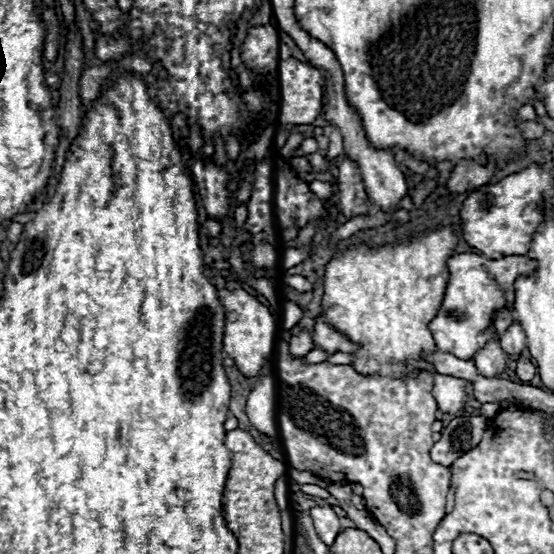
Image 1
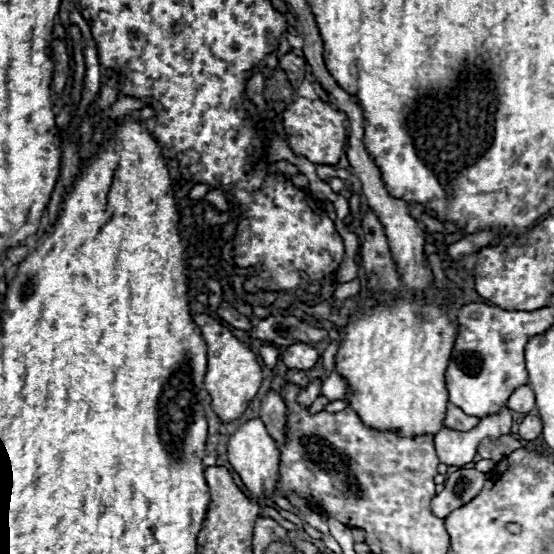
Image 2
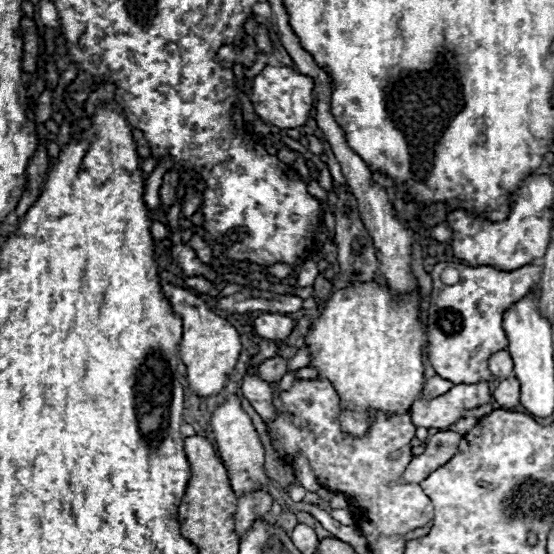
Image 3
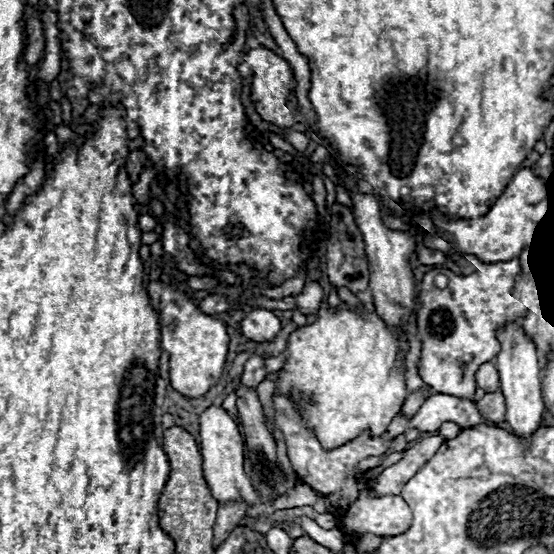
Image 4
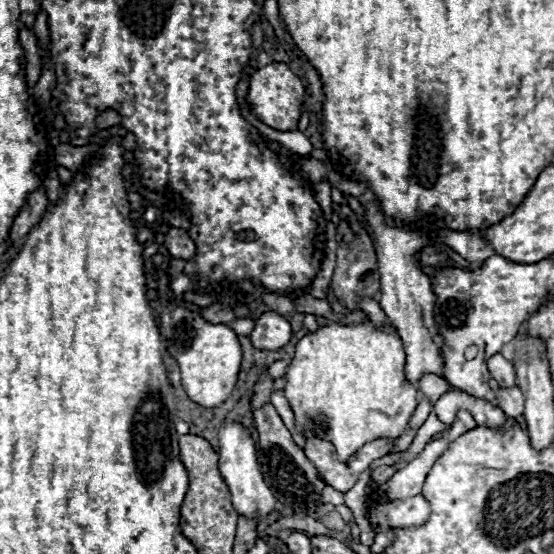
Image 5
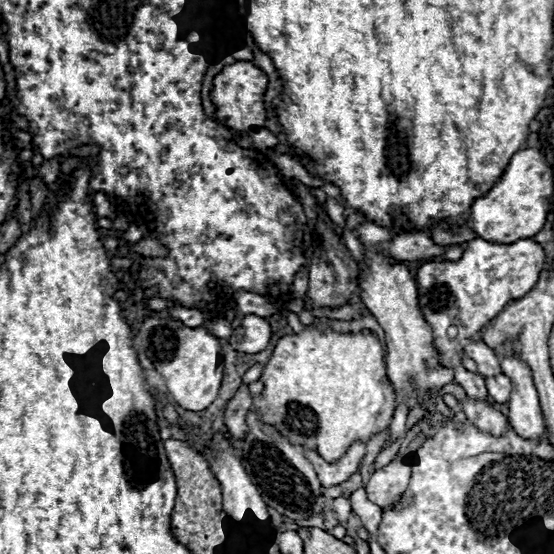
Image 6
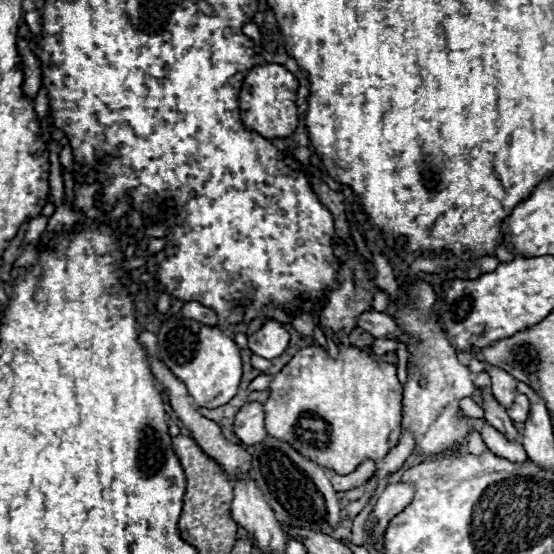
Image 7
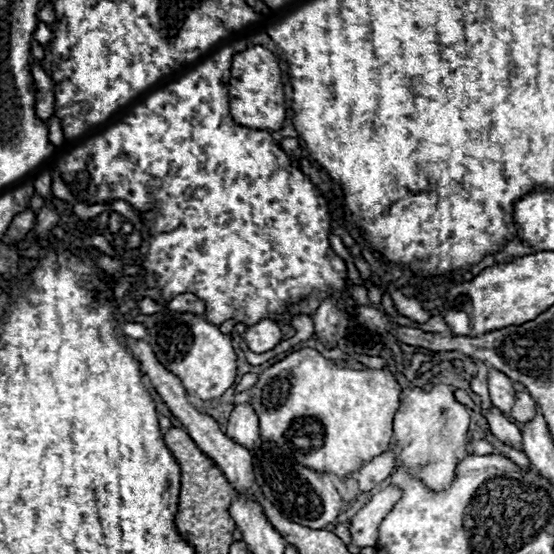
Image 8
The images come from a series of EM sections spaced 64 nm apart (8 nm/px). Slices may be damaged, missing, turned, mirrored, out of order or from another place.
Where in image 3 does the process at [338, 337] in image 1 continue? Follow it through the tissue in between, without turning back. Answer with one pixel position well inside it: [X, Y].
[303, 359]

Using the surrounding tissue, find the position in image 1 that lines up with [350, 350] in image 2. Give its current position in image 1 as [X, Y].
[334, 308]

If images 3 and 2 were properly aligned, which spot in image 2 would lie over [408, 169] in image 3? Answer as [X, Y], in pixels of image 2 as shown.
[436, 206]

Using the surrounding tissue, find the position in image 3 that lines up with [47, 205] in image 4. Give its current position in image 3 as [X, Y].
[53, 219]

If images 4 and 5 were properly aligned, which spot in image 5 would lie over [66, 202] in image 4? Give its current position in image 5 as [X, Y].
[72, 215]

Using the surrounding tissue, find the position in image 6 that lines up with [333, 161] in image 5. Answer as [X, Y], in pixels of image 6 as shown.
[303, 155]

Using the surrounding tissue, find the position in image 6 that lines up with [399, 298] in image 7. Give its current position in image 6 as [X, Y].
[377, 288]

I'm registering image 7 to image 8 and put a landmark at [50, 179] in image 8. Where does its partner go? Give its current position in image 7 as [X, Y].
[62, 195]

